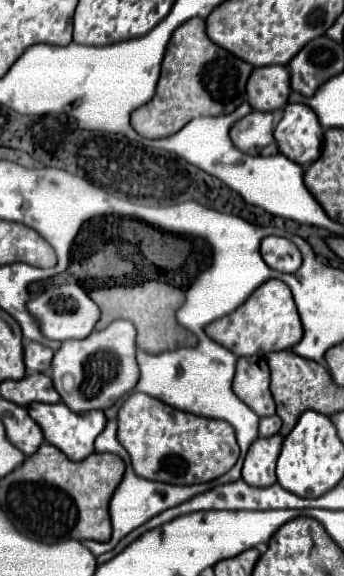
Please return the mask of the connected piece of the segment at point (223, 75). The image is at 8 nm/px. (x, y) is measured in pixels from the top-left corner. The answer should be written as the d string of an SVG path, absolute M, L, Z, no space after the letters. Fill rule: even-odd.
M204 19L186 21L168 43L156 95L132 113L134 131L146 139L162 139L180 131L194 117L232 113L246 101L246 81L252 69L250 63L208 39Z

